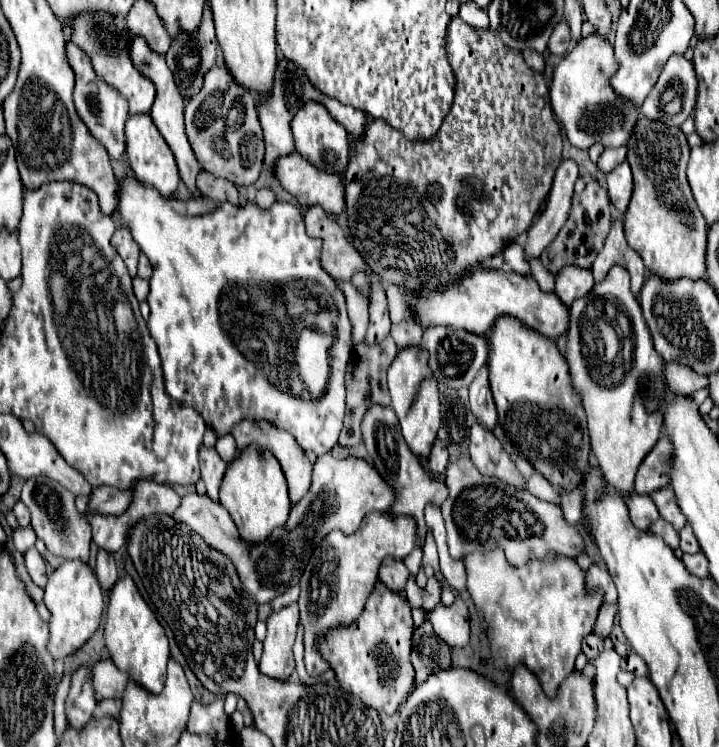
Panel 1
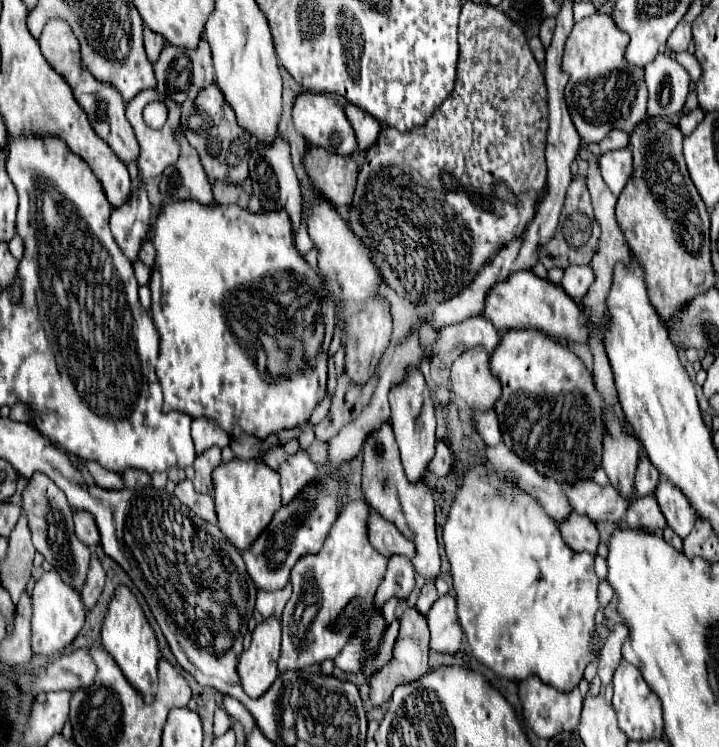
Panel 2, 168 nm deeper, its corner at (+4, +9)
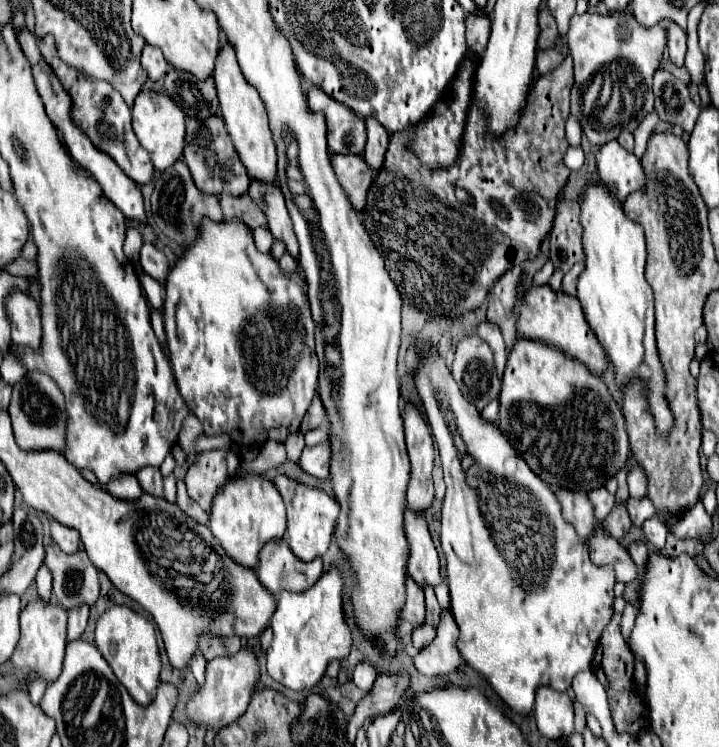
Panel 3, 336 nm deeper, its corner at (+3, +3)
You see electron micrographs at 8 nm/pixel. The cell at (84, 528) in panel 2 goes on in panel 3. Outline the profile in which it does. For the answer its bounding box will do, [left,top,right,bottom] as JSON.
[52,519,82,553]

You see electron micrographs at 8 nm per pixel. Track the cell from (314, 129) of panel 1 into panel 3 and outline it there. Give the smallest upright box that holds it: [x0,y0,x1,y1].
[306,87,366,155]

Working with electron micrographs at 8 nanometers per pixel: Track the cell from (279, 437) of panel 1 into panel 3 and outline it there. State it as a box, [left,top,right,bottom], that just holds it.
[274,473,340,561]

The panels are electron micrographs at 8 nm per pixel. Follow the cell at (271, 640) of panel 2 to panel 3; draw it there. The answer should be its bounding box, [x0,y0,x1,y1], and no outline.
[186,645,260,729]

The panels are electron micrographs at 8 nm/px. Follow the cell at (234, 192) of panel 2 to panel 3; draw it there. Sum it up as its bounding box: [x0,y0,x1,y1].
[222,195,266,229]

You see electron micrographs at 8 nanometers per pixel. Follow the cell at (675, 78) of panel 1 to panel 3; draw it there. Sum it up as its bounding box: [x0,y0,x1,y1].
[654,69,700,133]

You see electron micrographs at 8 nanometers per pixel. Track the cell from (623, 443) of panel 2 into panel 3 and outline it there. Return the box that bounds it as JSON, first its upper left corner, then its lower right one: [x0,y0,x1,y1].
[604,501,630,539]

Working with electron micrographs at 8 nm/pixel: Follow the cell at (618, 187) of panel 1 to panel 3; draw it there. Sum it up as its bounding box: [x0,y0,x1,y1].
[596,141,646,201]

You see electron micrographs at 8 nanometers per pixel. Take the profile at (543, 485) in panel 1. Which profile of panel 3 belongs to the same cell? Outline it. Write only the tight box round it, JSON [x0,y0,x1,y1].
[588,487,614,527]

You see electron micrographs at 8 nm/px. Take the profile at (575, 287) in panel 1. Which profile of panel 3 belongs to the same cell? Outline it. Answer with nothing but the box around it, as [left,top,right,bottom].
[562,263,584,295]

